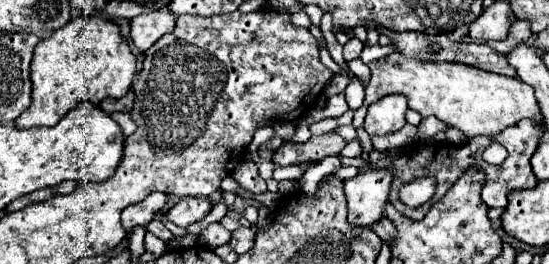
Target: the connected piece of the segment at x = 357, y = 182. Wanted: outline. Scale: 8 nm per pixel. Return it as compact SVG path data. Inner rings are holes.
M372 170L356 174L344 182L344 192L348 198L348 222L354 226L354 236L360 236L360 228L370 228L374 222L386 216L384 206L388 202L390 180L390 170Z

